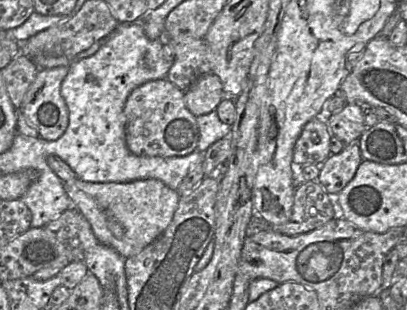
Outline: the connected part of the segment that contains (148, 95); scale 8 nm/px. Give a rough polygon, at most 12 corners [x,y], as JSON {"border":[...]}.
{"border":[[167,78],[135,88],[125,139],[138,156],[186,156],[199,128]]}

